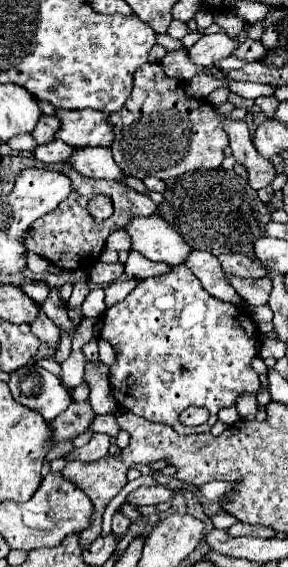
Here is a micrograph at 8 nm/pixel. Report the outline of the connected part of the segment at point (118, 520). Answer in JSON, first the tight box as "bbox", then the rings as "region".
{"bbox":[112,511,130,537],"region":[[[116,511],[114,519],[112,519],[112,533],[114,533],[116,537],[122,537],[122,535],[126,535],[128,527],[130,527],[130,521],[128,521],[124,515],[120,515],[120,513]]]}

